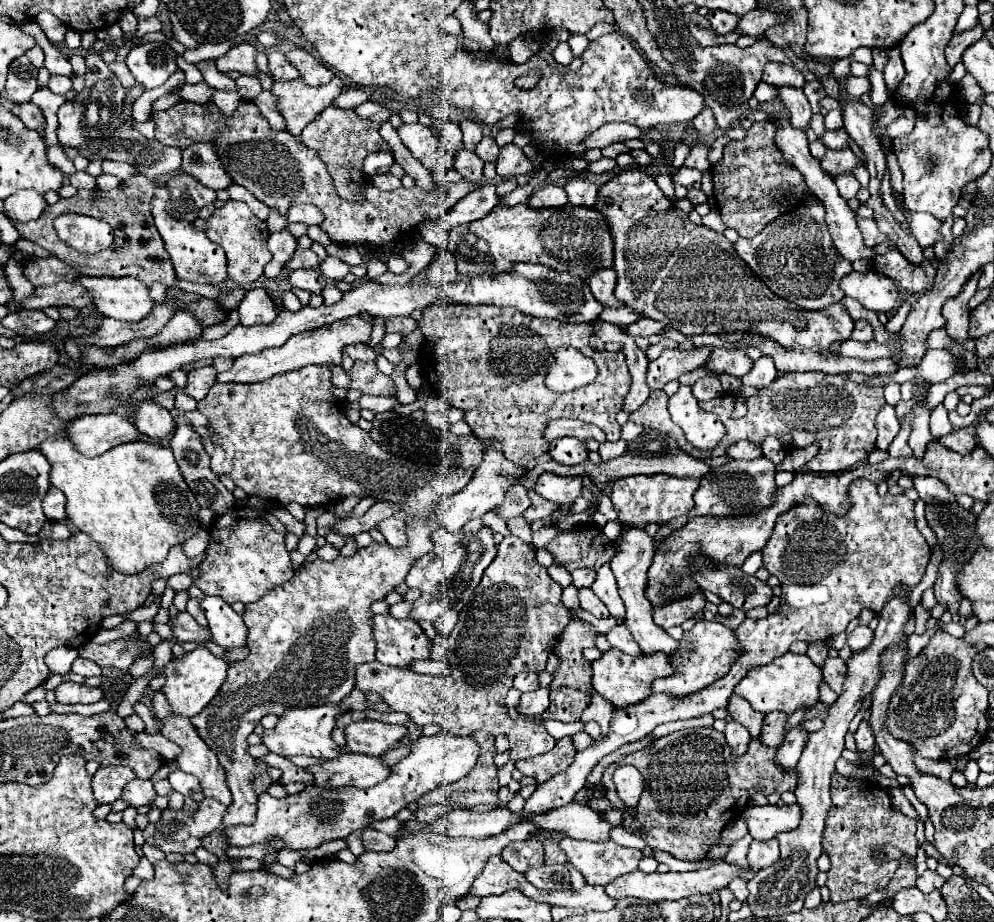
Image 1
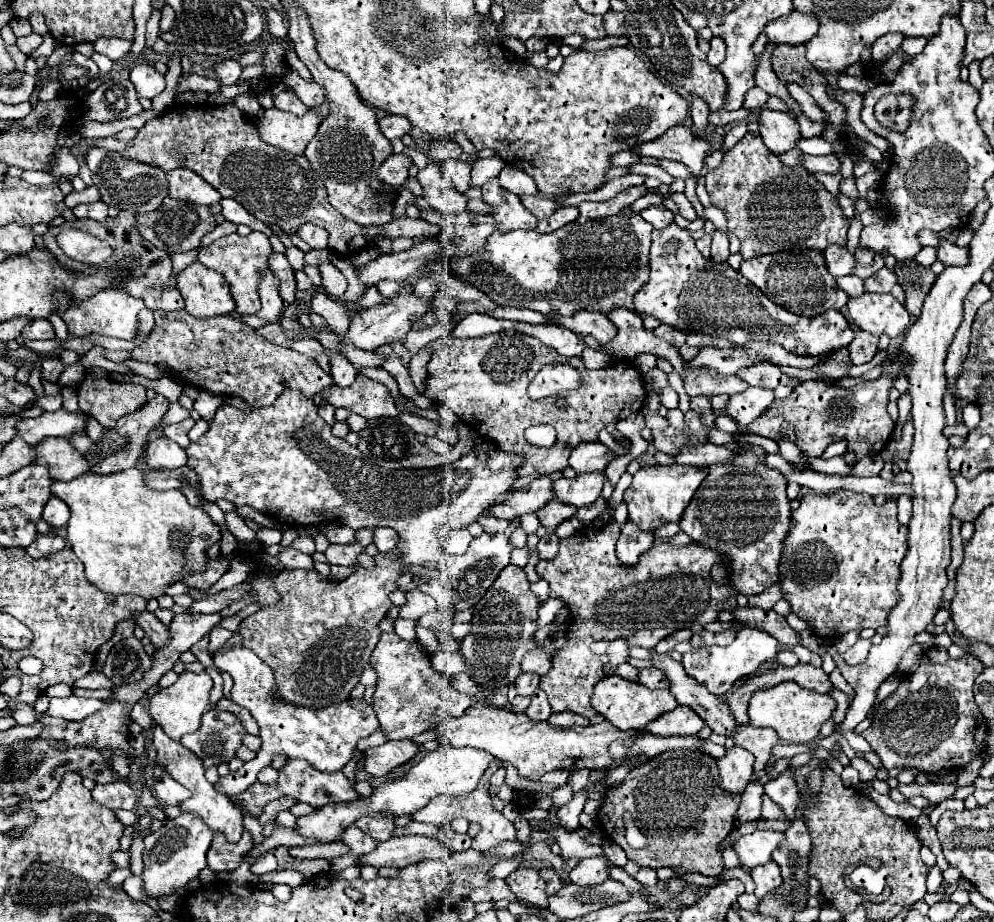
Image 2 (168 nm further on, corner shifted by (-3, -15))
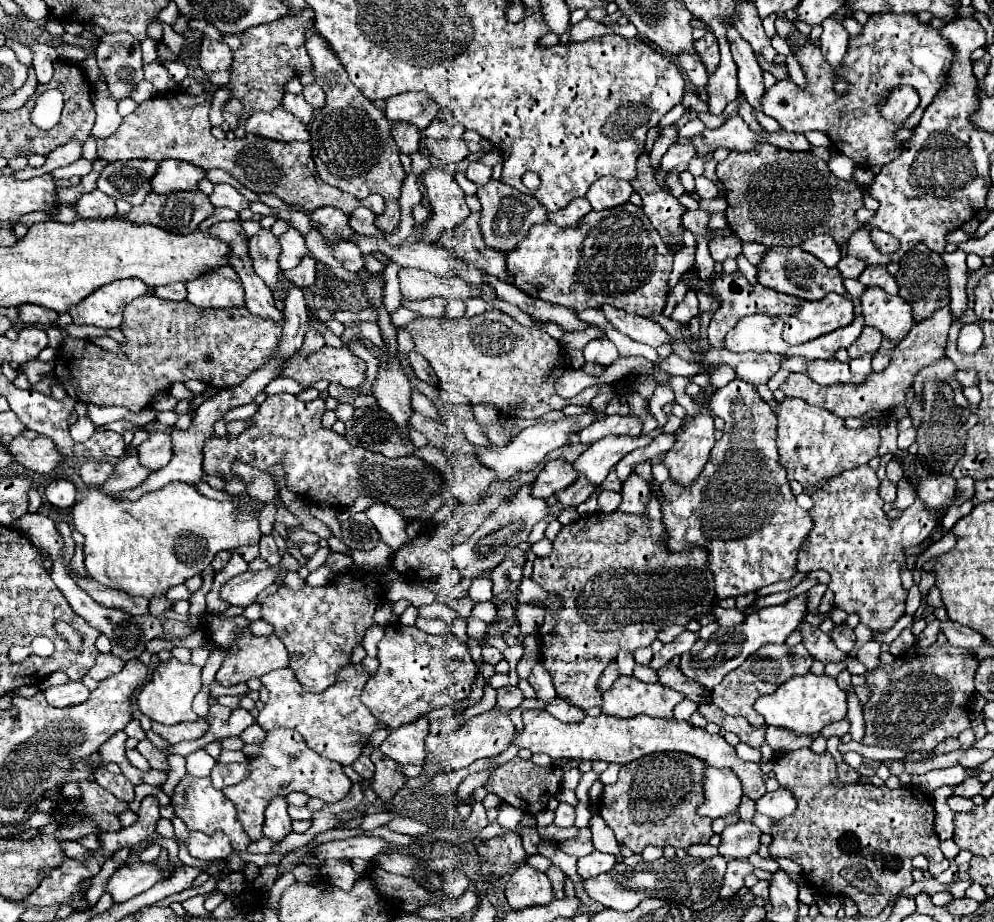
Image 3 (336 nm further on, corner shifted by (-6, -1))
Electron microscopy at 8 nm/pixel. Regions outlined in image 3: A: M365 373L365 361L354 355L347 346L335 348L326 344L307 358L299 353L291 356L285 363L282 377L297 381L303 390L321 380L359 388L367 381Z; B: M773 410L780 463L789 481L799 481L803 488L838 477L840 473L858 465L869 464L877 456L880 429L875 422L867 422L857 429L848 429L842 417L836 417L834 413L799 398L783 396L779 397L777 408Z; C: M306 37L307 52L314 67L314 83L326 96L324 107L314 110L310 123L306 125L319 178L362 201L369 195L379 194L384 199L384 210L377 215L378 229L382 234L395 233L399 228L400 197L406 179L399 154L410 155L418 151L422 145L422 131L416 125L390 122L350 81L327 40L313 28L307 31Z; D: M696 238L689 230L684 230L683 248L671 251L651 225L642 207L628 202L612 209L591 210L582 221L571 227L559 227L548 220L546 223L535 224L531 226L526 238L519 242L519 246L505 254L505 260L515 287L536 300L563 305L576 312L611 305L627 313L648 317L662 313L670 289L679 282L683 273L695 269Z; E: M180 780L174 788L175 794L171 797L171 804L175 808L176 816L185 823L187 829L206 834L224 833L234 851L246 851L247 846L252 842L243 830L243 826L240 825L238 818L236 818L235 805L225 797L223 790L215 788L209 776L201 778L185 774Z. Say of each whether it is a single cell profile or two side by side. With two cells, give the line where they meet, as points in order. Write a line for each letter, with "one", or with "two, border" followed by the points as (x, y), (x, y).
A: one
B: one
C: two, border (391, 122), (389, 132), (400, 152)
D: two, border (674, 252), (672, 269), (669, 274), (668, 286), (670, 288)
E: one

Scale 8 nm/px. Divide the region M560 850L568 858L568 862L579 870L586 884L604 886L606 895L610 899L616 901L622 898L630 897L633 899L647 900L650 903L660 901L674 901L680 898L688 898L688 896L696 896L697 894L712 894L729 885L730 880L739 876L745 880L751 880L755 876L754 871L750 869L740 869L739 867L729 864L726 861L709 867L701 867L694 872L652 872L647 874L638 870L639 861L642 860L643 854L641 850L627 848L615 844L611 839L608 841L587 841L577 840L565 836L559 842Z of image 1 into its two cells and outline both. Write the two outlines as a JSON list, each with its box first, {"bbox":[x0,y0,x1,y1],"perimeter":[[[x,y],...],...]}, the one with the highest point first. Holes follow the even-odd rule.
[{"bbox":[559,836,641,886],"perimeter":[[[565,836],[559,842],[568,862],[579,870],[586,884],[607,886],[617,876],[638,869],[641,850],[627,848],[608,841],[577,840]]]},{"bbox":[605,861,755,903],"perimeter":[[[726,861],[720,864],[715,864],[709,867],[701,867],[694,872],[666,872],[660,874],[659,872],[652,872],[647,874],[642,870],[633,869],[633,872],[627,872],[622,876],[617,876],[605,886],[606,895],[610,899],[616,901],[622,898],[630,897],[633,899],[647,900],[650,903],[657,903],[660,901],[674,901],[680,898],[688,898],[688,896],[696,896],[697,894],[712,894],[715,891],[721,890],[729,885],[730,880],[739,876],[745,880],[751,880],[755,876],[754,871],[750,869],[740,869],[739,867],[729,864]]]}]

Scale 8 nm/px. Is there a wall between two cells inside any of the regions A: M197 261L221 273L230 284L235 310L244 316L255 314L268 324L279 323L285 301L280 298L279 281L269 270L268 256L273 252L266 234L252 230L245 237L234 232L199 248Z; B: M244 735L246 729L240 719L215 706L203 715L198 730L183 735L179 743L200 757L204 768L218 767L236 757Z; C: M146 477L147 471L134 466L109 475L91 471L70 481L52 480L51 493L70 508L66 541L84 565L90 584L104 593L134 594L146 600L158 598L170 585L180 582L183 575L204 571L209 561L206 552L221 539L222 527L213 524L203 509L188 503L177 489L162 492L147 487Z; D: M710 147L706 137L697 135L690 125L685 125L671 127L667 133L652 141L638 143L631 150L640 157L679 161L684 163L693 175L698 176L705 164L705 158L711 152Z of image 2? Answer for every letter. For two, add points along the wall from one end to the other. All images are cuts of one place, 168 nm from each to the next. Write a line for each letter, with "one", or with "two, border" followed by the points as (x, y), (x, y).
A: two, border (268, 270), (259, 279), (258, 297), (260, 305), (255, 313)
B: one
C: one
D: one

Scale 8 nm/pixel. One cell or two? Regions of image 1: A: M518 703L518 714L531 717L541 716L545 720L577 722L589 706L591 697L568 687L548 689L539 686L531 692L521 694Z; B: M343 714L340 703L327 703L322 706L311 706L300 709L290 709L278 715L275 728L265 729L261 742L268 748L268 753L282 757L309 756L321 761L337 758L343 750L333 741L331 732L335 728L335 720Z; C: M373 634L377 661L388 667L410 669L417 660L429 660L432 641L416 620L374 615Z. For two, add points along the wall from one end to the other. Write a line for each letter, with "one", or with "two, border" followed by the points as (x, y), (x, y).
A: two, border (550, 689), (549, 704), (541, 716)
B: one
C: one

